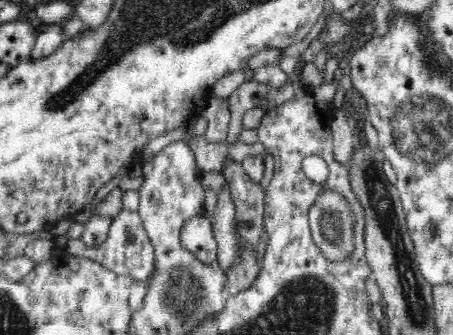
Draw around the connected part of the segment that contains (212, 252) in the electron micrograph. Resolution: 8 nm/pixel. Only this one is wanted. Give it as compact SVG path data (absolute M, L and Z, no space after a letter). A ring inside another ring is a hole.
M204 212L184 222L180 233L182 246L195 254L204 264L217 260L217 242L212 230L212 220Z

